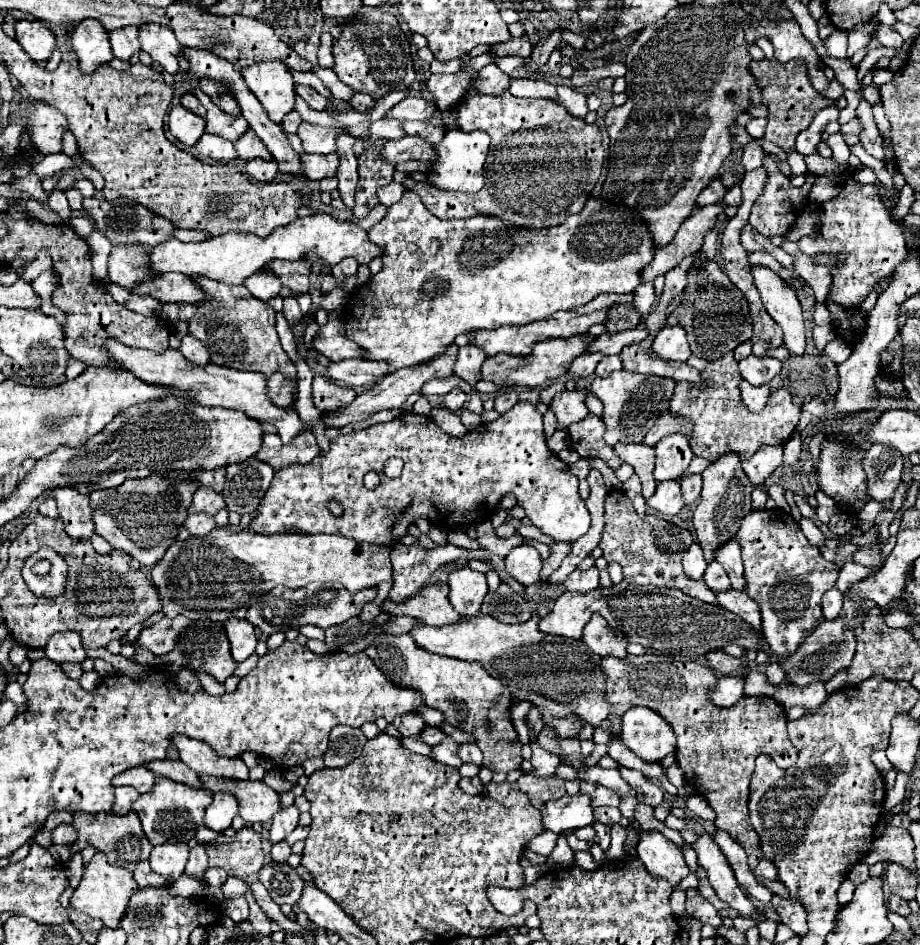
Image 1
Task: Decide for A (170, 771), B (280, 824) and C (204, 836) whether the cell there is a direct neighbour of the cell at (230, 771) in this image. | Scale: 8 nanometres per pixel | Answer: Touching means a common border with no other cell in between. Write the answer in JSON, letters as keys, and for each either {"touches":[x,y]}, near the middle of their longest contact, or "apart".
{"A":{"touches":[187,765]},"B":"apart","C":"apart"}

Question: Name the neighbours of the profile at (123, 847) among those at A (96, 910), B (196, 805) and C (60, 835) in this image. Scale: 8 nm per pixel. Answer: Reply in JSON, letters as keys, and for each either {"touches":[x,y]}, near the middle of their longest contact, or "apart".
{"A":{"touches":[111,863]},"B":{"touches":[141,827]},"C":{"touches":[76,833]}}

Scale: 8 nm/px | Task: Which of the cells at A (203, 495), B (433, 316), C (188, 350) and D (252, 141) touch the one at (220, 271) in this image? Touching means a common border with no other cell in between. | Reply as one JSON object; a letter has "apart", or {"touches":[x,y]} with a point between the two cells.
{"A":"apart","B":{"touches":[376,243]},"C":"apart","D":"apart"}

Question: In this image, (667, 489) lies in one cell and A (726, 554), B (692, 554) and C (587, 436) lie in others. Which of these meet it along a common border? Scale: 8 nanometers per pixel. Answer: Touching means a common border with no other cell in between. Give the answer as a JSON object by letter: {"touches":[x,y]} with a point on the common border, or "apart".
{"A":"apart","B":"apart","C":"apart"}

